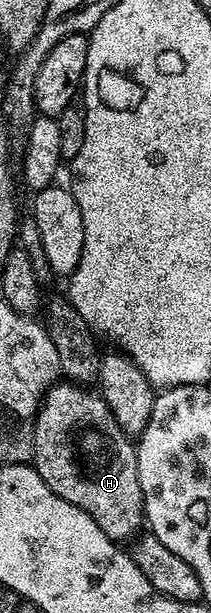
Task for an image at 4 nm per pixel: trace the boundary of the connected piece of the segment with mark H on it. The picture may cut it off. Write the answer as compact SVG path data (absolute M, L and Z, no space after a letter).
M56 382L47 391L33 417L33 467L53 494L89 513L111 540L130 541L131 531L144 527L143 491L137 470L136 445L124 434L121 426L117 426L113 410L109 410L98 391L74 382Z

